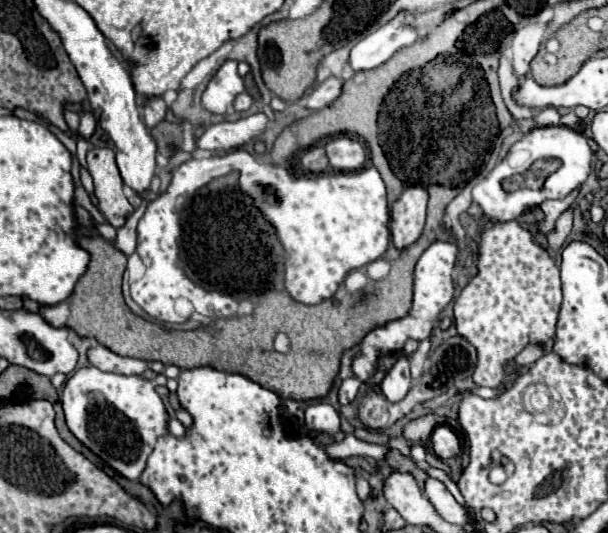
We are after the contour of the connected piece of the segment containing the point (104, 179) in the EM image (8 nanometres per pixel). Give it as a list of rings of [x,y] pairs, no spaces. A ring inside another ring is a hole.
[[[91,148],[87,152],[87,168],[95,182],[97,206],[115,228],[121,228],[135,208],[123,194],[123,178],[115,164],[115,152],[111,148]]]

